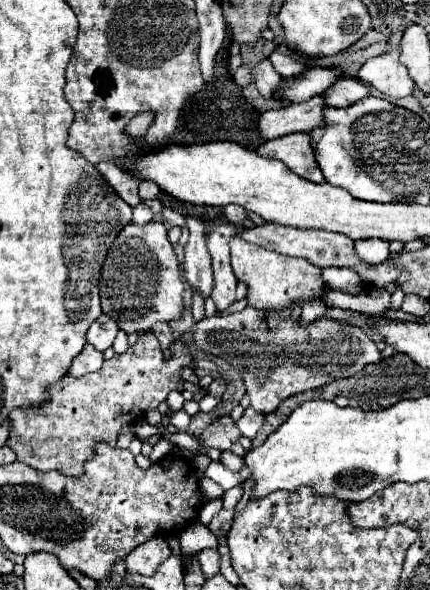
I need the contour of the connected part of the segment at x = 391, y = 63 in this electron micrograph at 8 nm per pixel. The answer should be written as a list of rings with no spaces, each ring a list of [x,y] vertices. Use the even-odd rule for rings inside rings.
[[[392,50],[392,52],[386,52],[382,56],[368,60],[360,68],[358,80],[366,82],[368,86],[392,98],[410,96],[414,90],[414,82],[408,76],[406,66],[400,64],[398,60],[398,50]]]

